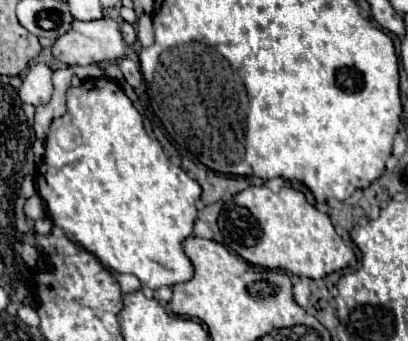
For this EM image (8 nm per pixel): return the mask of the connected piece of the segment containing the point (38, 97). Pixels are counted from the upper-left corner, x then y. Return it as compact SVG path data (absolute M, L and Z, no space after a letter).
M36 63L30 67L28 75L22 81L18 91L22 103L30 105L44 105L52 97L52 71L46 63Z

